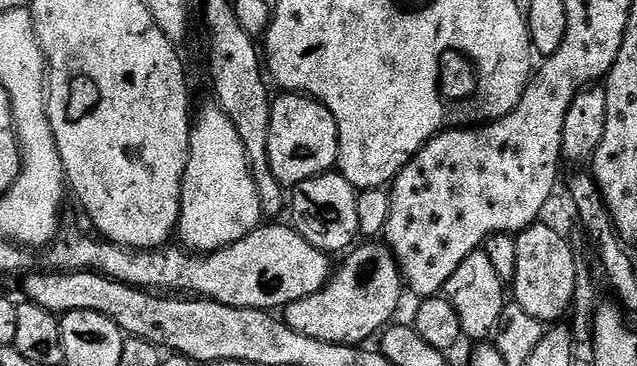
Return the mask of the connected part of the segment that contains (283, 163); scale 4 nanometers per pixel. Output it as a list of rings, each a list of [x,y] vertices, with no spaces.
[[[285,92],[282,98],[271,102],[271,128],[267,136],[267,156],[275,180],[286,188],[292,188],[303,180],[311,180],[320,174],[330,173],[337,165],[337,125],[331,112],[313,98],[304,94]]]

